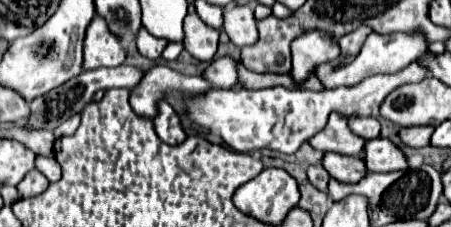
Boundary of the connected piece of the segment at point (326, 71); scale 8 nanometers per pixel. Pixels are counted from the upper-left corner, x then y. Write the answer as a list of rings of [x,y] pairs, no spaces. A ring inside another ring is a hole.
[[[376,31],[370,33],[362,45],[362,51],[358,53],[358,57],[336,69],[338,61],[330,61],[330,63],[324,63],[322,67],[316,69],[316,75],[320,77],[320,81],[326,85],[326,89],[334,89],[334,87],[340,87],[340,85],[354,85],[354,83],[360,83],[362,79],[370,77],[370,75],[378,75],[378,73],[396,73],[400,71],[402,67],[406,67],[408,63],[416,61],[422,51],[428,49],[428,41],[426,41],[426,35],[422,31],[412,31],[412,33],[390,33],[390,35],[378,35]]]

